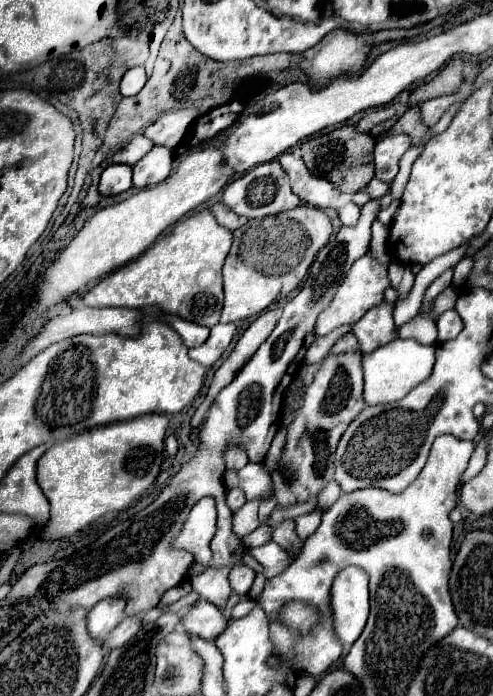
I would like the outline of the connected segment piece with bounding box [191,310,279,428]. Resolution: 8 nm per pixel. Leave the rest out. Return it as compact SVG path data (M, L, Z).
M267 310L265 314L261 314L247 330L245 334L237 340L235 348L231 350L231 354L223 360L221 368L215 372L213 376L213 382L207 390L207 396L205 400L201 402L201 406L195 410L193 418L191 418L191 426L193 428L199 428L205 420L205 414L209 410L209 406L213 404L215 396L237 376L237 372L249 362L249 358L257 352L257 348L263 344L263 340L271 334L271 330L275 328L277 324L277 318L279 318L279 312L277 310Z

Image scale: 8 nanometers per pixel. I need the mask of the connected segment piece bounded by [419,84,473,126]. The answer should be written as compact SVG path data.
M463 84L455 94L449 94L449 96L441 96L441 98L433 98L433 100L427 100L419 106L421 110L421 118L423 118L423 124L427 126L433 126L439 122L439 118L457 102L463 102L467 98L467 94L471 94L473 86L471 84Z

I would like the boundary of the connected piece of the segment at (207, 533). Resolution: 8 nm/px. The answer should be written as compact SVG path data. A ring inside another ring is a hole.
M201 498L195 504L177 536L173 540L173 548L187 550L195 556L197 562L207 564L211 558L209 540L213 540L213 532L217 532L217 510L213 498Z

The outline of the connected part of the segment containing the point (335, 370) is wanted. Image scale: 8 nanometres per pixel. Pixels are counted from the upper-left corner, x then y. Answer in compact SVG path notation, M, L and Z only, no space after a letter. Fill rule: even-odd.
M349 350L343 354L327 354L313 382L305 388L303 406L289 424L289 438L279 466L273 472L275 498L281 506L313 498L329 480L333 480L333 456L337 442L365 406L361 352Z

